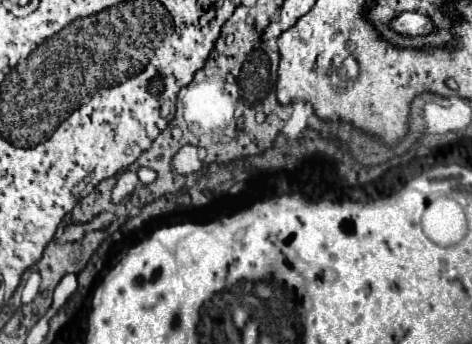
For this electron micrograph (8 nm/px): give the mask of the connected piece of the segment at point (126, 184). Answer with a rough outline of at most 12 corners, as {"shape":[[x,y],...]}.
{"shape":[[136,172],[118,176],[112,202],[120,204],[138,184]]}

